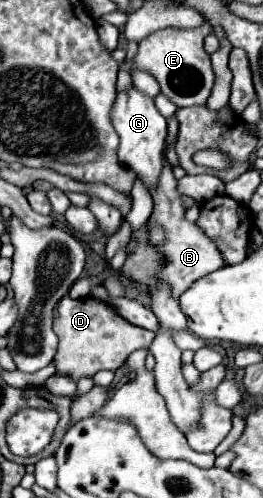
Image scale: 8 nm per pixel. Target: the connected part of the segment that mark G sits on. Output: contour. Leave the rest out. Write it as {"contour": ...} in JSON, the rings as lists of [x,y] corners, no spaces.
{"contour":[[[134,85],[126,91],[120,91],[114,103],[112,111],[112,123],[120,135],[120,149],[118,149],[118,159],[122,165],[134,169],[138,177],[142,179],[146,191],[152,195],[158,187],[158,179],[164,167],[164,145],[166,145],[166,119],[158,113],[154,105],[154,97],[146,97],[140,93]]]}

